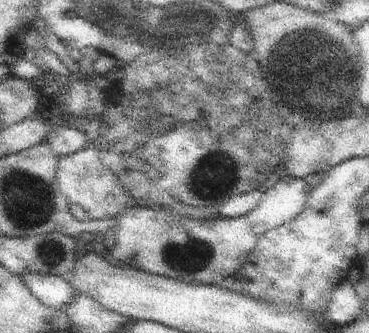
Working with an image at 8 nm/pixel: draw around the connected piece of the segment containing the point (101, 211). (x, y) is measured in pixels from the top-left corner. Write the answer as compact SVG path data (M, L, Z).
M94 144L73 154L59 157L57 184L61 194L70 203L78 204L85 209L89 219L118 218L132 203L121 180L101 164L100 152Z

